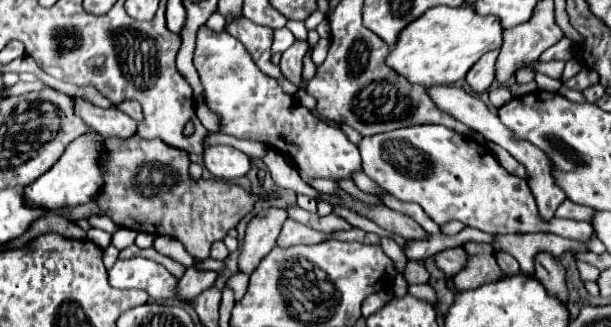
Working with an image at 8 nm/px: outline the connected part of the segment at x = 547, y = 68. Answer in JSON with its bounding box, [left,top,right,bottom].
[536,61,564,77]

